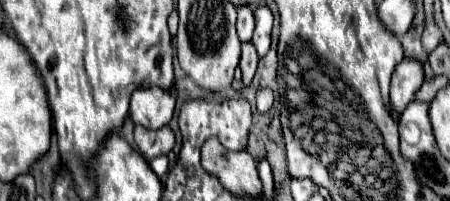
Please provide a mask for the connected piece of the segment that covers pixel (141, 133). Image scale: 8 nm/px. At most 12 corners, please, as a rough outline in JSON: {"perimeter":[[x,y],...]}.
{"perimeter":[[136,126],[134,140],[138,150],[152,160],[152,146],[158,134],[174,134],[170,128],[148,132]]}

